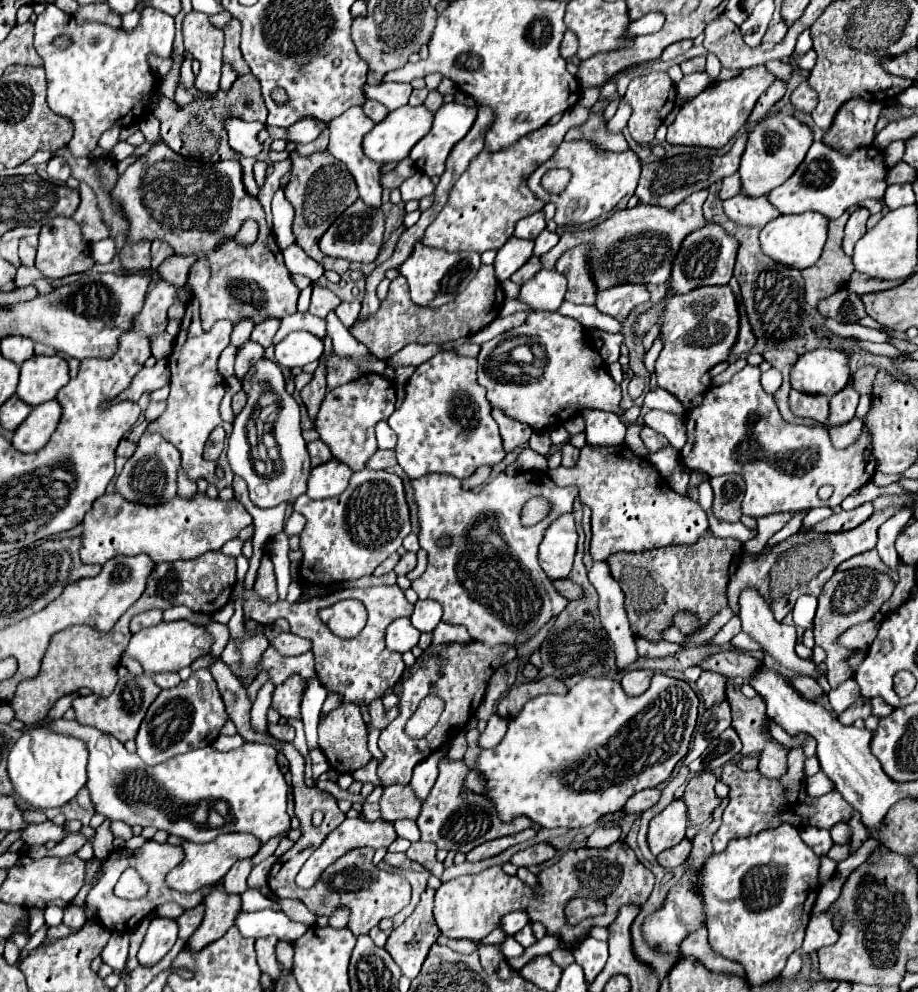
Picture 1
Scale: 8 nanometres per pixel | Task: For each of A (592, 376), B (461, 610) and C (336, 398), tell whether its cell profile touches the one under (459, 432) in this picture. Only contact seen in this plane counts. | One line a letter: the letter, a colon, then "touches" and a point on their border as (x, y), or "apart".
A: touches (480, 386)
B: touches (438, 472)
C: touches (393, 411)

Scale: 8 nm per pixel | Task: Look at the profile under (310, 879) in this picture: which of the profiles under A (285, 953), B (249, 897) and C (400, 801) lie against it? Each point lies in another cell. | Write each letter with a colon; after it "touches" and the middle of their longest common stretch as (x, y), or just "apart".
A: apart
B: apart
C: touches (386, 820)

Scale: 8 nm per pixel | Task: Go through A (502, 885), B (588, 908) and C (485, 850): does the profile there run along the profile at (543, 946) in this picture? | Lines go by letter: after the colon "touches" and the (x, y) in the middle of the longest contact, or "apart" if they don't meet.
A: touches (553, 936)
B: apart
C: apart

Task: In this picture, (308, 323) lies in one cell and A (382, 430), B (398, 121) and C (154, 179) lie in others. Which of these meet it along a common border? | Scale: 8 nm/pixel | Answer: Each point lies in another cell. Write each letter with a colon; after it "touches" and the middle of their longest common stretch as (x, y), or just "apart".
A: apart
B: apart
C: touches (288, 315)

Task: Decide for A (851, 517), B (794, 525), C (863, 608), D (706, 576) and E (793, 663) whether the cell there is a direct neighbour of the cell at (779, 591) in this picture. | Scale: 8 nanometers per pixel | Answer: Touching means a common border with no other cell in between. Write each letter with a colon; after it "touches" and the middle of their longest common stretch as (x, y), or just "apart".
A: touches (837, 532)
B: touches (779, 542)
C: touches (825, 583)
D: touches (732, 572)
E: touches (762, 596)

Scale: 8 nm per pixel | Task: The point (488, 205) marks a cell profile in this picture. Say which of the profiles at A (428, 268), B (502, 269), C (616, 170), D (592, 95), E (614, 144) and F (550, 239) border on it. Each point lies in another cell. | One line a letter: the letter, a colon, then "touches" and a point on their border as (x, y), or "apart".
A: touches (449, 251)
B: touches (505, 242)
C: touches (536, 169)
D: touches (583, 105)
E: touches (576, 125)
F: apart

